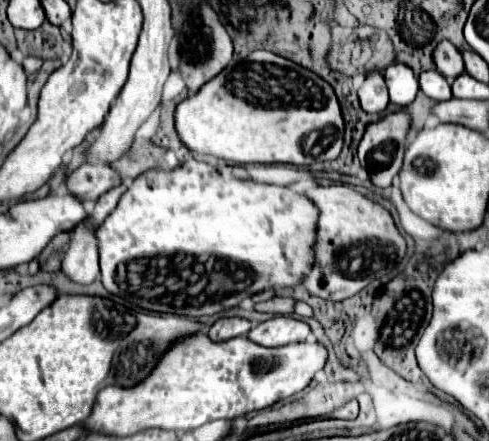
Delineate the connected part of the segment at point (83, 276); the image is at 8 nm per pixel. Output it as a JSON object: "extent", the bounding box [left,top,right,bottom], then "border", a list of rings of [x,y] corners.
{"extent":[61,224,99,284],"border":[[[79,224],[73,230],[71,244],[63,256],[61,270],[71,282],[93,284],[99,278],[99,254],[95,248],[95,232],[87,234],[87,228]]]}

